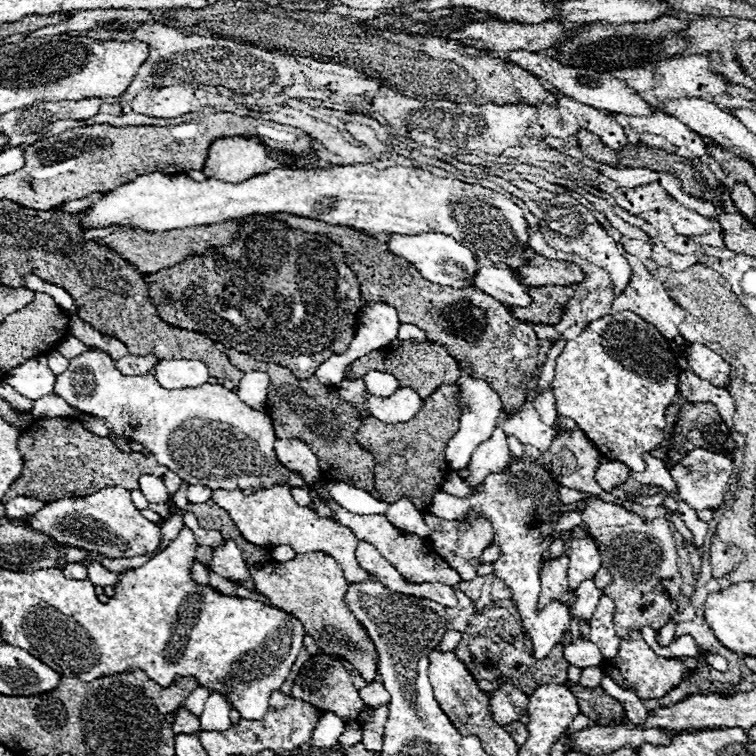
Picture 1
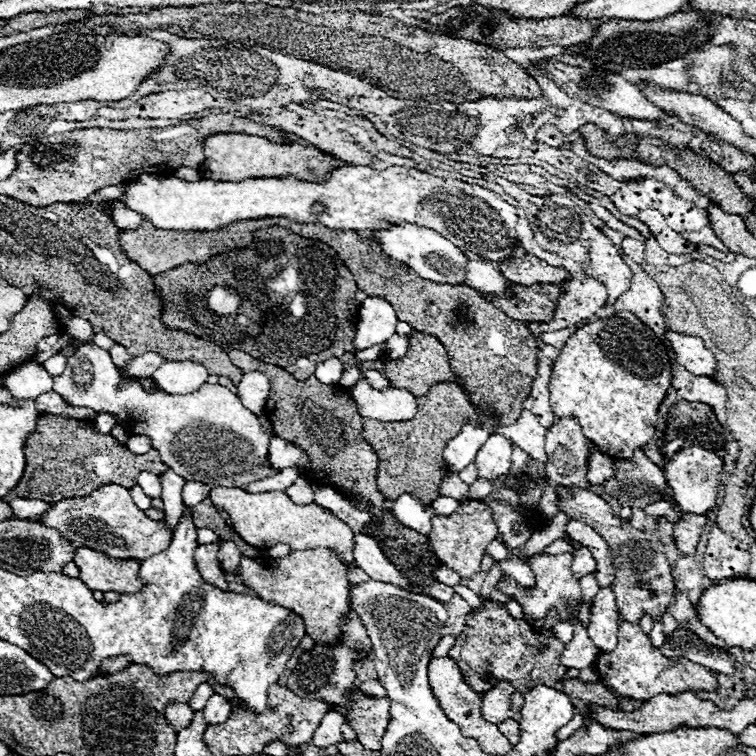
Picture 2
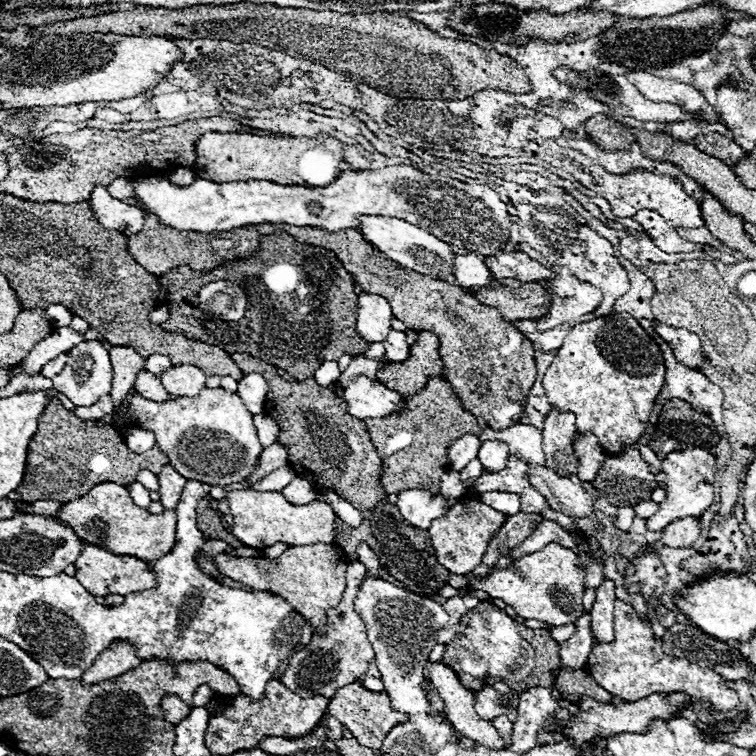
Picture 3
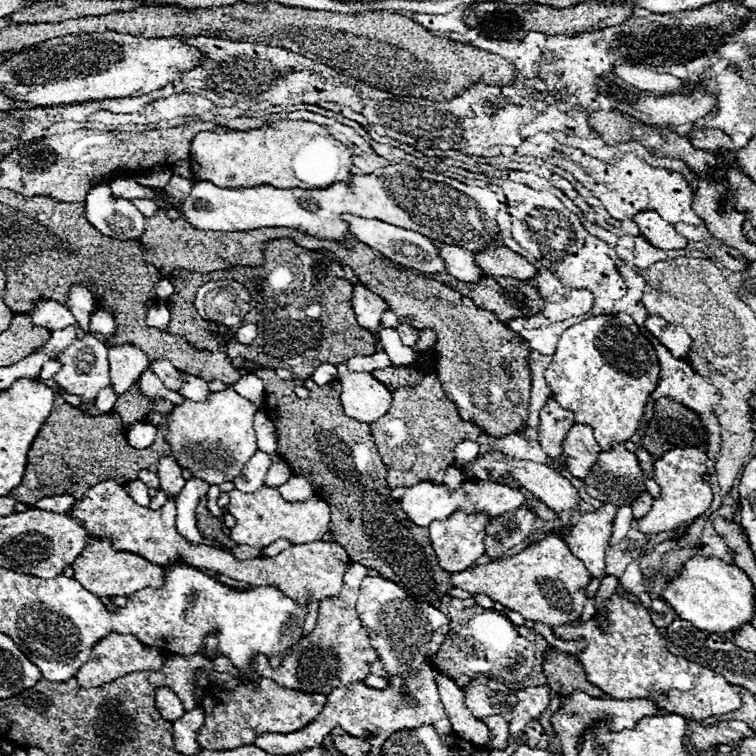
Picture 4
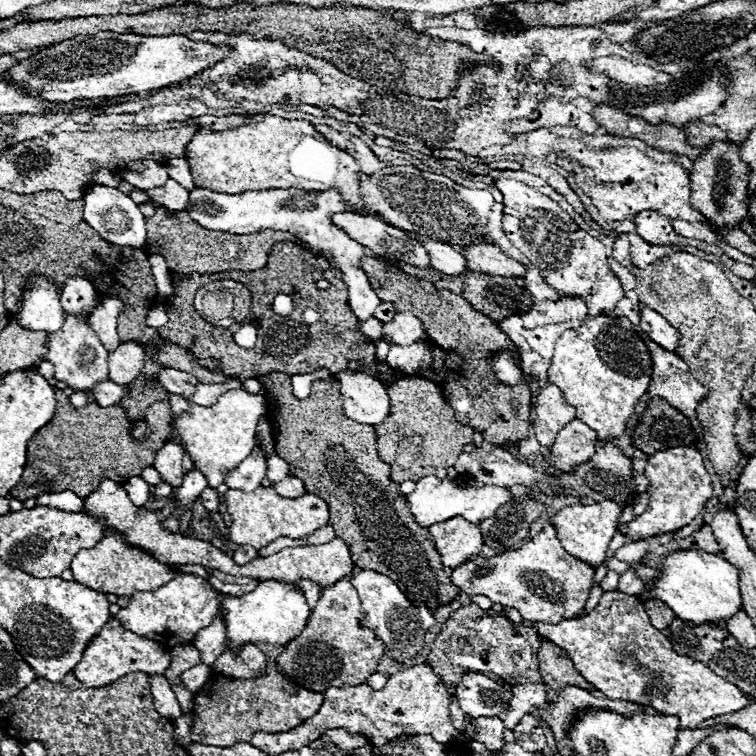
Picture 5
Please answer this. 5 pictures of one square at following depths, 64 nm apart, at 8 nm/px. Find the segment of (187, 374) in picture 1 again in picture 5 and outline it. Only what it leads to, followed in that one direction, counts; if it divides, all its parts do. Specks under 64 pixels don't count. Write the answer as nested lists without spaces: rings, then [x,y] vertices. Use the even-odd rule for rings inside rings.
[[[234,378],[234,380],[228,380],[228,382],[222,382],[222,384],[198,384],[196,392],[192,394],[192,404],[200,404],[200,406],[212,406],[216,404],[218,396],[228,392],[228,390],[238,390],[240,388],[240,380]]]

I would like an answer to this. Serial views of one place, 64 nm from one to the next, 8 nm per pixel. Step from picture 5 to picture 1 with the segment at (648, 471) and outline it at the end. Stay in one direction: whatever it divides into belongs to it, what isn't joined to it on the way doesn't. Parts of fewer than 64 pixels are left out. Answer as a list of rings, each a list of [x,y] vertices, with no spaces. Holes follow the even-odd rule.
[[[694,448],[682,456],[678,464],[670,468],[670,476],[678,486],[678,498],[682,498],[696,512],[706,508],[718,508],[724,502],[724,490],[728,488],[728,480],[732,474],[732,460],[720,456],[716,452],[708,452],[704,448]]]

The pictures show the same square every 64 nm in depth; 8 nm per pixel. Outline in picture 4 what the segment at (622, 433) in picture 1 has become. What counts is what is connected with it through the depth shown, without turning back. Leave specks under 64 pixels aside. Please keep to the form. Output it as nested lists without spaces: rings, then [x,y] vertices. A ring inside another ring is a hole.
[[[628,314],[614,316],[592,316],[572,328],[568,328],[556,346],[556,354],[546,370],[546,382],[562,408],[576,414],[576,422],[594,428],[598,446],[610,448],[612,442],[624,442],[636,434],[636,426],[642,420],[642,408],[648,394],[658,382],[658,358],[650,342],[642,336],[640,328]]]

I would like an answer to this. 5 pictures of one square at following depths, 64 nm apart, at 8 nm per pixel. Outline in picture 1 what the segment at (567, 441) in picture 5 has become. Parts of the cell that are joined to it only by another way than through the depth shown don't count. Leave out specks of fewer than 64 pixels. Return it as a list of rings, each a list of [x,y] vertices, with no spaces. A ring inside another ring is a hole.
[[[600,456],[600,466],[596,470],[596,482],[606,490],[612,492],[618,484],[622,484],[628,478],[628,468],[616,460],[606,460]]]

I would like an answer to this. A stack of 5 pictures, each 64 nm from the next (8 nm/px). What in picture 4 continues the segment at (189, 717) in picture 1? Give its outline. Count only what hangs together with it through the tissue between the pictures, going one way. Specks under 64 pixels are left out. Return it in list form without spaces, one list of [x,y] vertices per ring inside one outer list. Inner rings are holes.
[[[160,686],[156,690],[156,708],[160,712],[160,716],[164,716],[164,720],[178,720],[180,716],[184,716],[184,708],[180,698],[166,686]]]

